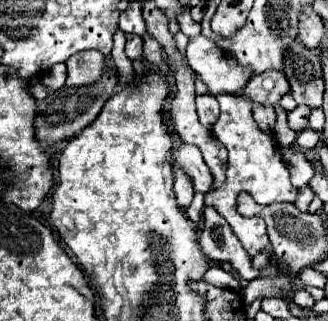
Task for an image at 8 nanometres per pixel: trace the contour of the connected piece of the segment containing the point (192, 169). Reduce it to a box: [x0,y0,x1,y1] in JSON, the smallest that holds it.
[171,144,213,194]

